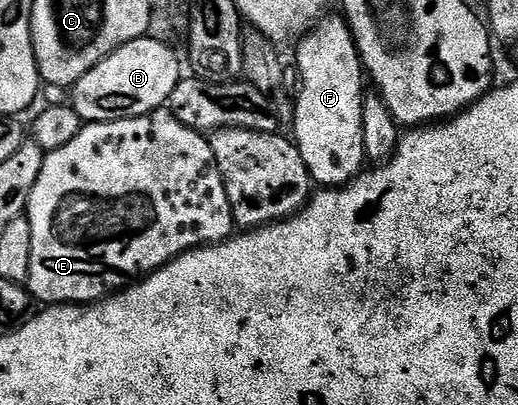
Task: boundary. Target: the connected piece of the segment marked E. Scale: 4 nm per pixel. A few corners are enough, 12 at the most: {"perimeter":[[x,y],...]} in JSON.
{"perimeter":[[81,125],[30,187],[40,304],[95,304],[226,242],[212,143]]}

